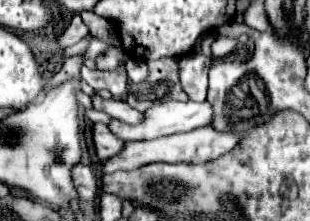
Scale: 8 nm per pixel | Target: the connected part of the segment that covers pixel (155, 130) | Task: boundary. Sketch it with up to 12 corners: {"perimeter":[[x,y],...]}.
{"perimeter":[[163,102],[145,122],[111,122],[113,134],[131,140],[191,132],[211,124],[205,102]]}

